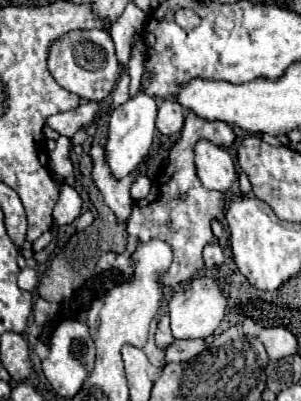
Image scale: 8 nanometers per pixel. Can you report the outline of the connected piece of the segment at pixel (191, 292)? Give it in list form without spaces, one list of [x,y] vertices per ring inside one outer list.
[[[193,278],[189,286],[175,292],[169,302],[169,318],[171,318],[171,332],[177,340],[191,340],[191,338],[207,338],[215,332],[221,324],[227,308],[227,298],[221,294],[221,282],[215,278]]]

